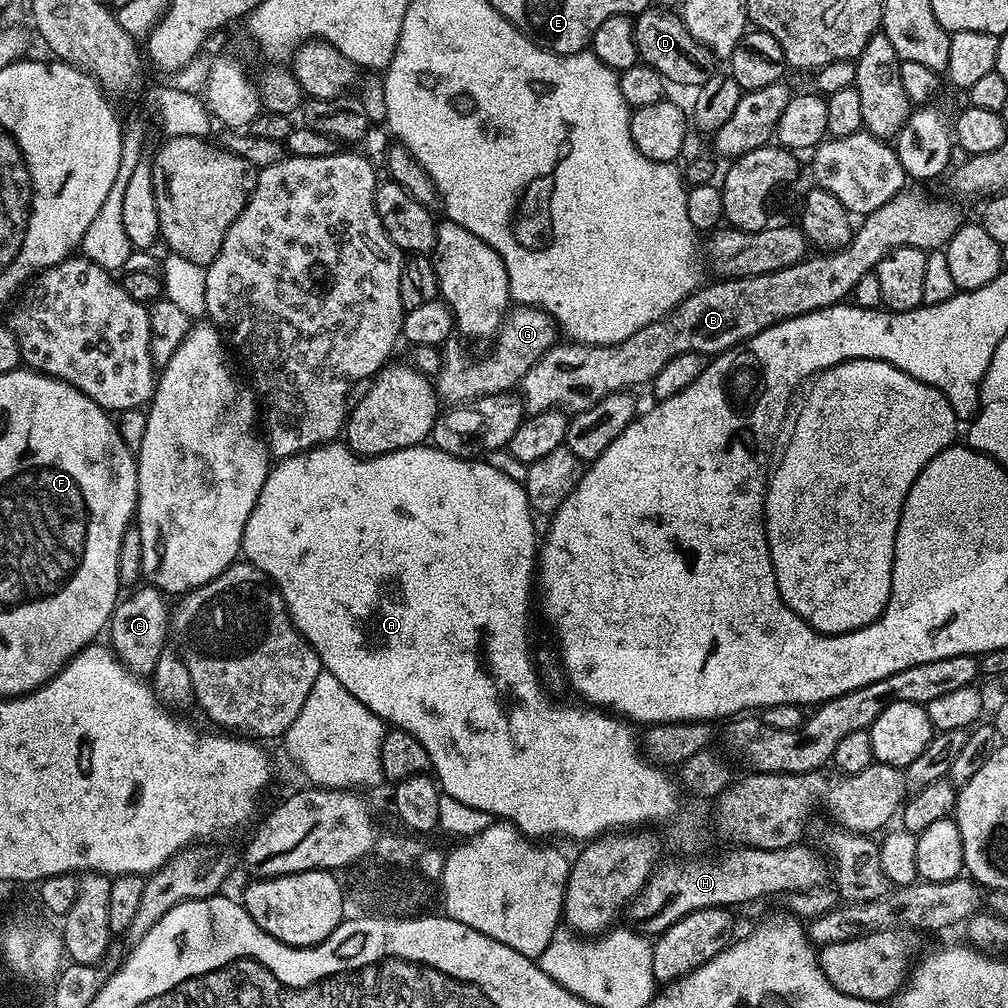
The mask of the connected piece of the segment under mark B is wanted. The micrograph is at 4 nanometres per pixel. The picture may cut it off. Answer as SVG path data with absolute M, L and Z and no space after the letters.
M905 186L890 202L878 206L869 216L863 217L855 225L852 240L845 248L833 251L831 254L816 254L813 260L801 258L797 264L786 266L777 272L768 272L765 276L744 276L741 280L727 278L717 279L717 284L697 287L689 296L665 314L661 320L650 322L650 326L642 326L630 338L617 344L582 344L579 342L557 343L549 350L524 376L522 381L522 399L529 413L548 412L551 408L561 410L572 408L573 413L585 412L594 402L606 398L609 392L636 390L639 384L651 385L652 379L678 354L687 352L702 352L719 354L749 340L754 334L766 330L783 320L801 316L807 312L817 312L823 308L847 301L853 295L858 280L862 274L873 271L876 263L883 256L889 255L893 248L922 248L925 250L940 250L954 238L960 225L965 223L966 216L960 213L960 208L952 200L943 200L940 196L927 196L920 186Z

